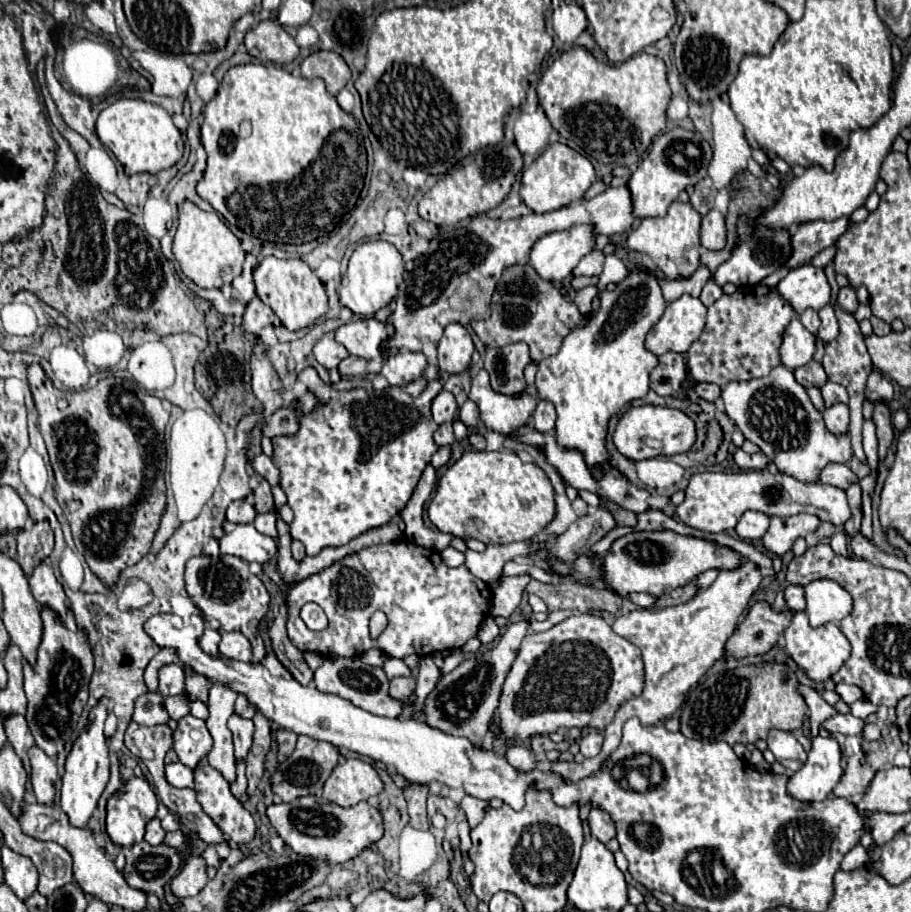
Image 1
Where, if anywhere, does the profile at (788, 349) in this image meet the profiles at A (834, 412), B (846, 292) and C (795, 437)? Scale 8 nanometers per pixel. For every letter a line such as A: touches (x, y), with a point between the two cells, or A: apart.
A: apart
B: apart
C: touches (786, 366)

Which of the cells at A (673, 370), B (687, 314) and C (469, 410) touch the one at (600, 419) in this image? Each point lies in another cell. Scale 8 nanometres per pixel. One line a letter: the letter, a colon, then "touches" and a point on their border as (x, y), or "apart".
A: touches (651, 373)
B: touches (649, 330)
C: apart

